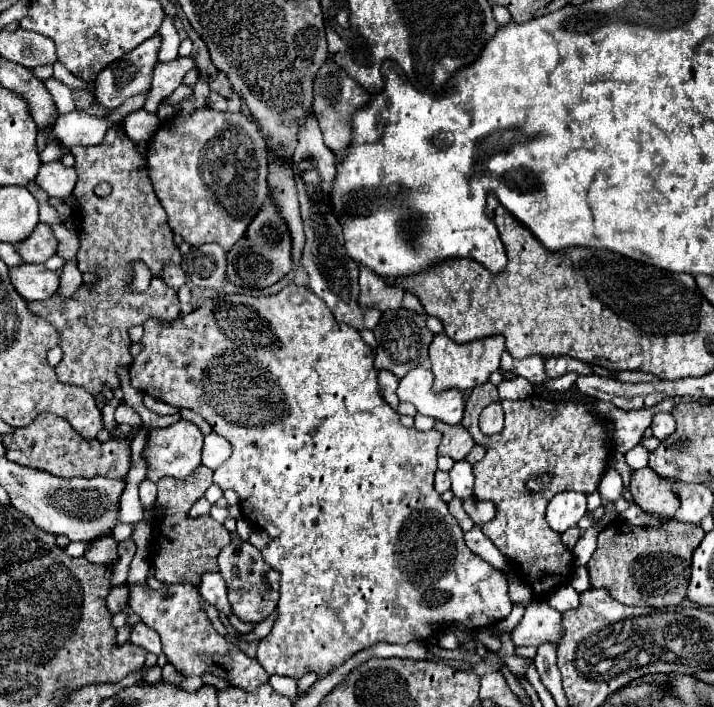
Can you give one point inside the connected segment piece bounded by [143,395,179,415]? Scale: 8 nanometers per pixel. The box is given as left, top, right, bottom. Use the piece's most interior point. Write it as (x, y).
(150, 402)

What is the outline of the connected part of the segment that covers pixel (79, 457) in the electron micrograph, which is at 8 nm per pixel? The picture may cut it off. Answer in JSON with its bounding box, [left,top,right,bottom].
[3,413,131,479]

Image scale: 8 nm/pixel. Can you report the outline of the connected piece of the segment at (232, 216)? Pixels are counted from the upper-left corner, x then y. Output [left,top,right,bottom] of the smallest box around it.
[147,107,267,251]

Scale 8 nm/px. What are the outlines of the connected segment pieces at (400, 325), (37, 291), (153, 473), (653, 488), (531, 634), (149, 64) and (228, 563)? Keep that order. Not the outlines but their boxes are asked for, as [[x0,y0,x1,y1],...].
[[373,307,433,379],[9,263,61,301],[143,419,203,483],[629,467,679,517],[511,601,563,647],[95,33,161,109],[217,537,281,625]]

